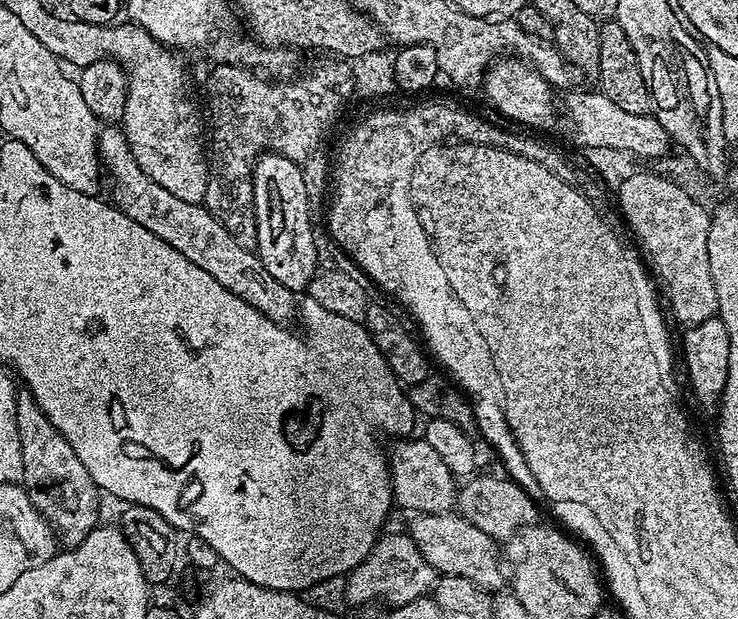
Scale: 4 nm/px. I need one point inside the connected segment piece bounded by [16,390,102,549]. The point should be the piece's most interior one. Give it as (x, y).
(60, 488)

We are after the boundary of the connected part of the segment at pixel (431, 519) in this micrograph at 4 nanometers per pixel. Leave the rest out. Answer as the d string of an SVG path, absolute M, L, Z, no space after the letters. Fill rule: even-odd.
M426 512L415 517L410 528L413 542L430 566L436 568L440 576L470 578L478 586L489 590L505 587L506 568L502 563L502 552L497 541L482 534L478 526L471 524L466 517L450 512Z

